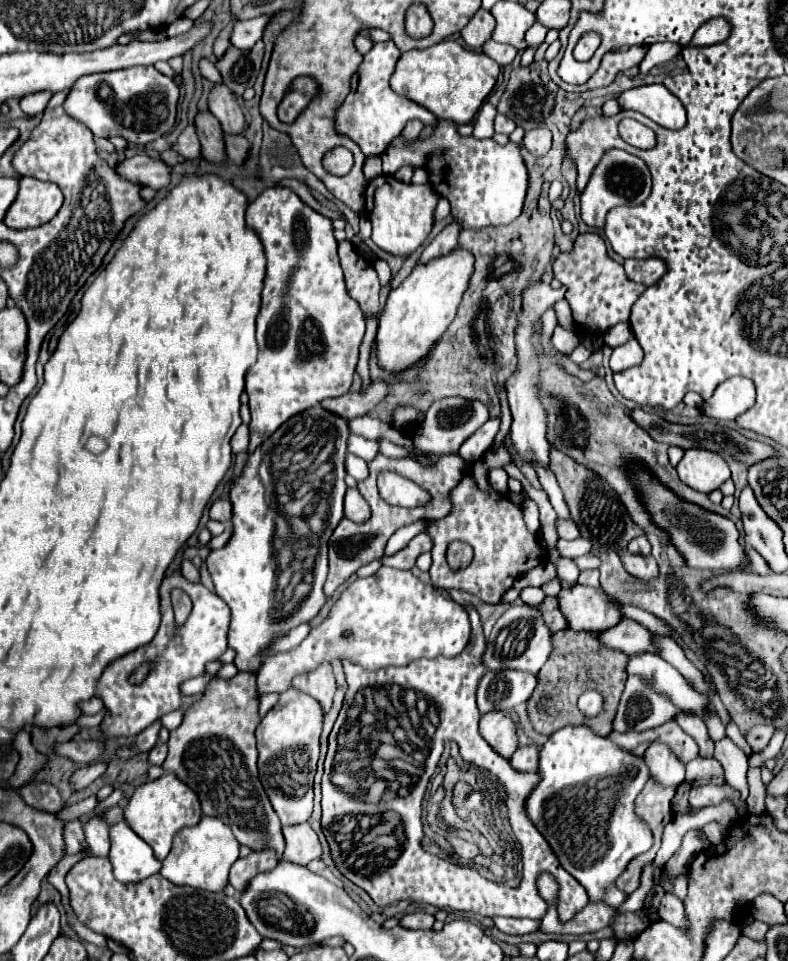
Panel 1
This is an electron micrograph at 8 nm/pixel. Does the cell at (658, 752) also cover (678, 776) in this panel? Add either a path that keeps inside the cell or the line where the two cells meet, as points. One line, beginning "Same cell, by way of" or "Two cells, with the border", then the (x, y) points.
Same cell, by way of (662, 770)

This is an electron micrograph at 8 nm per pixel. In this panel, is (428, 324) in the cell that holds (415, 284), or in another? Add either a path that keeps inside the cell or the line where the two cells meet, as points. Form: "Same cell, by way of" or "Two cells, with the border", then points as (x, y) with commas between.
Same cell, by way of (423, 304)

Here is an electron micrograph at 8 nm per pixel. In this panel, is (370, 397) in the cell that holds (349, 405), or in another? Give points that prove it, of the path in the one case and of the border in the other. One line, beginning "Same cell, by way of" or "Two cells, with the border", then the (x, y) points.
Same cell, by way of (359, 403)

